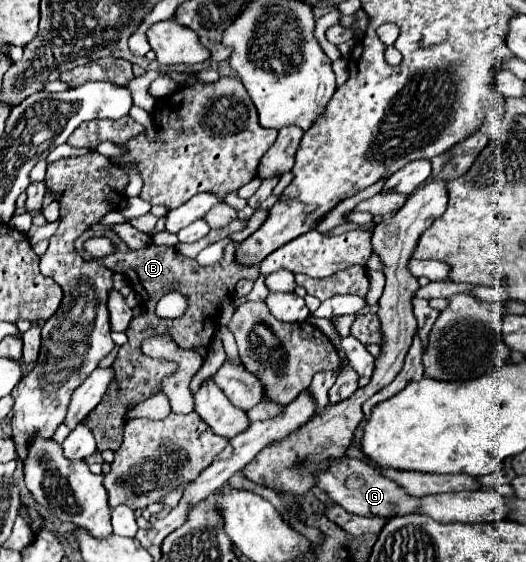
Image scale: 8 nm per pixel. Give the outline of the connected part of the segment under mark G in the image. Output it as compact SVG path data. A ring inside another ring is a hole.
M345 457L345 459L333 461L327 471L317 473L317 487L327 491L327 495L337 505L343 505L347 511L351 511L355 515L363 515L363 517L391 519L391 517L397 517L397 515L417 513L419 507L421 507L415 497L411 497L407 491L403 491L403 487L399 487L395 481L387 479L385 475L381 475L377 469L363 463L361 459ZM349 477L351 477L351 489L345 485Z

